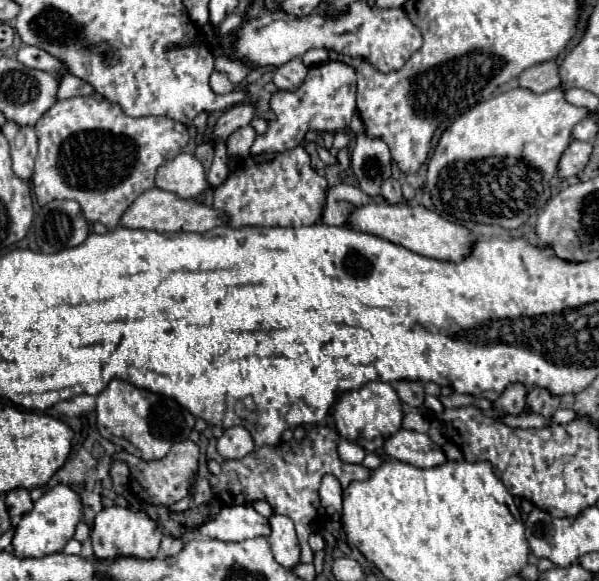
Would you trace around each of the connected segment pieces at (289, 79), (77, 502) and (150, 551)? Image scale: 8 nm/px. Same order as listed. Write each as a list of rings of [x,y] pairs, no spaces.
[[[293,58],[291,62],[279,66],[273,76],[273,84],[279,90],[295,90],[307,74],[307,66],[301,62],[301,58]]]
[[[57,484],[55,488],[47,490],[33,506],[31,512],[27,512],[21,522],[15,526],[13,536],[13,554],[17,558],[39,558],[47,554],[61,552],[65,544],[73,538],[77,524],[83,518],[83,504],[77,492],[73,492],[69,486]]]
[[[109,506],[103,508],[93,522],[91,528],[91,544],[95,558],[99,560],[115,560],[119,556],[135,556],[135,558],[155,558],[161,542],[161,530],[147,514],[137,514],[123,506]]]

